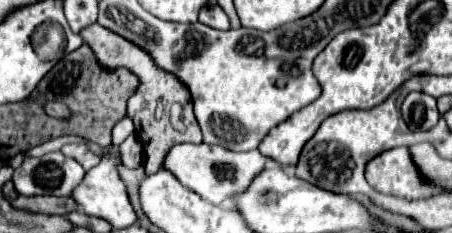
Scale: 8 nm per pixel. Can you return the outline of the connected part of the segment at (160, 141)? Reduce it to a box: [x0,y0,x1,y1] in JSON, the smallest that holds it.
[80,24,202,174]

